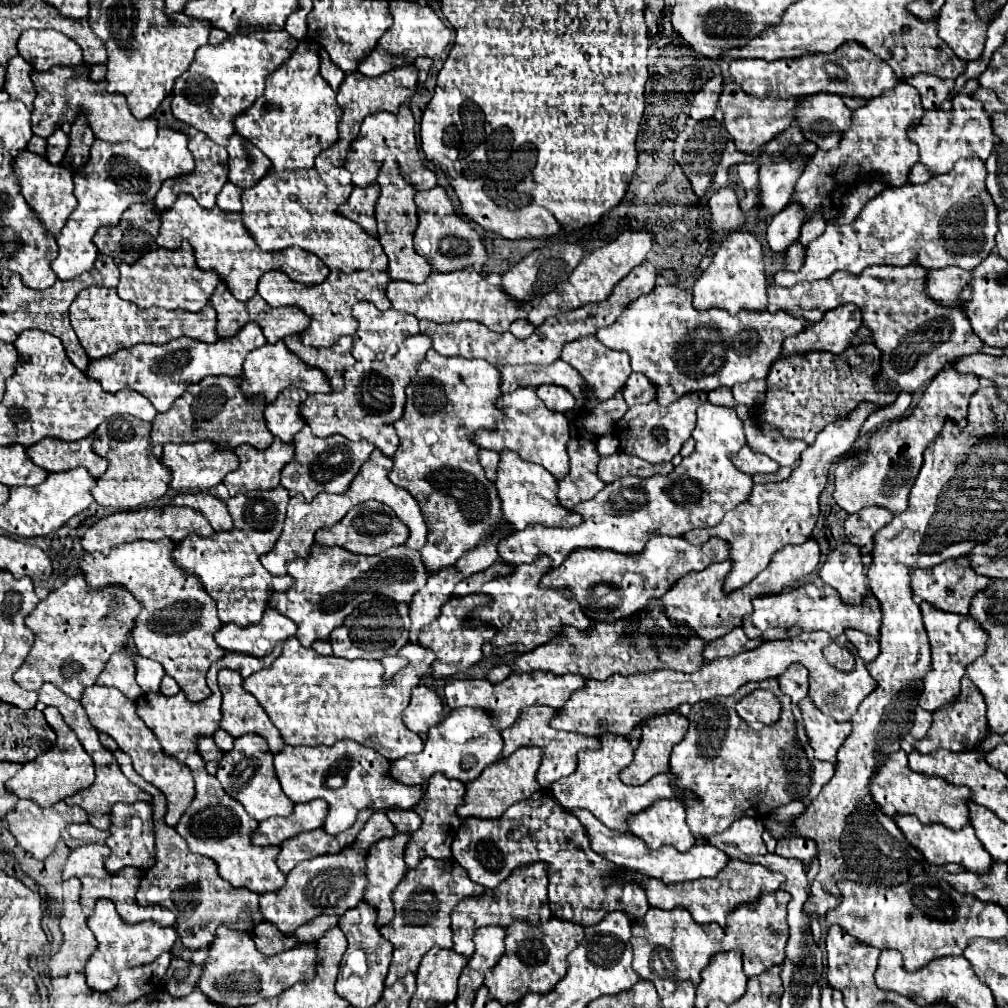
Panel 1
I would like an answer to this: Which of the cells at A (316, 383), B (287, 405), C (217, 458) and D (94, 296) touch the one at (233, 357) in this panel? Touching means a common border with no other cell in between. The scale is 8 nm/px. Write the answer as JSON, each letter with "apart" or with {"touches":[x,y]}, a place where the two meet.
{"A":{"touches":[246,357]},"B":"apart","C":"apart","D":{"touches":[157,344]}}

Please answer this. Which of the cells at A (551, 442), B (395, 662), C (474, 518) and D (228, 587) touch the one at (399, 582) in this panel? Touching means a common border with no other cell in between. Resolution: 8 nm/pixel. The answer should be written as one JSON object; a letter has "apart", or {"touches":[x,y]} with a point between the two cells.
{"A":"apart","B":"apart","C":{"touches":[421,560]},"D":{"touches":[284,591]}}

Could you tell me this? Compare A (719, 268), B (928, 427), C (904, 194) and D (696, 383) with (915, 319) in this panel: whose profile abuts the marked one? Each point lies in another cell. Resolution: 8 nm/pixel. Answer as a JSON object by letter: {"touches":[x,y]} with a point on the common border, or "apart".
{"A":{"touches":[767,295]},"B":{"touches":[935,376]},"C":{"touches":[850,272]},"D":{"touches":[788,313]}}

